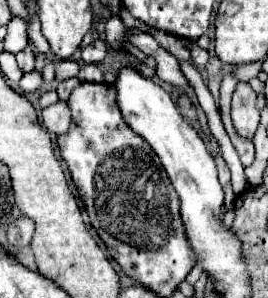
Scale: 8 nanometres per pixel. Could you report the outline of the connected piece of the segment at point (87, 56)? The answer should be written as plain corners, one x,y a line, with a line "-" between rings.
94,39
82,49
82,61
84,63
100,63
106,57
106,51
108,51
106,43
102,39

